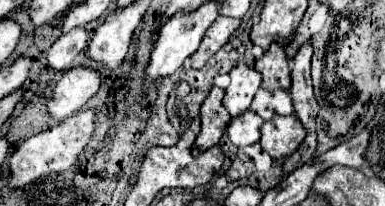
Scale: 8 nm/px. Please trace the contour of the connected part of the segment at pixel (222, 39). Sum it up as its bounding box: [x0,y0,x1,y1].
[190,17,242,69]

